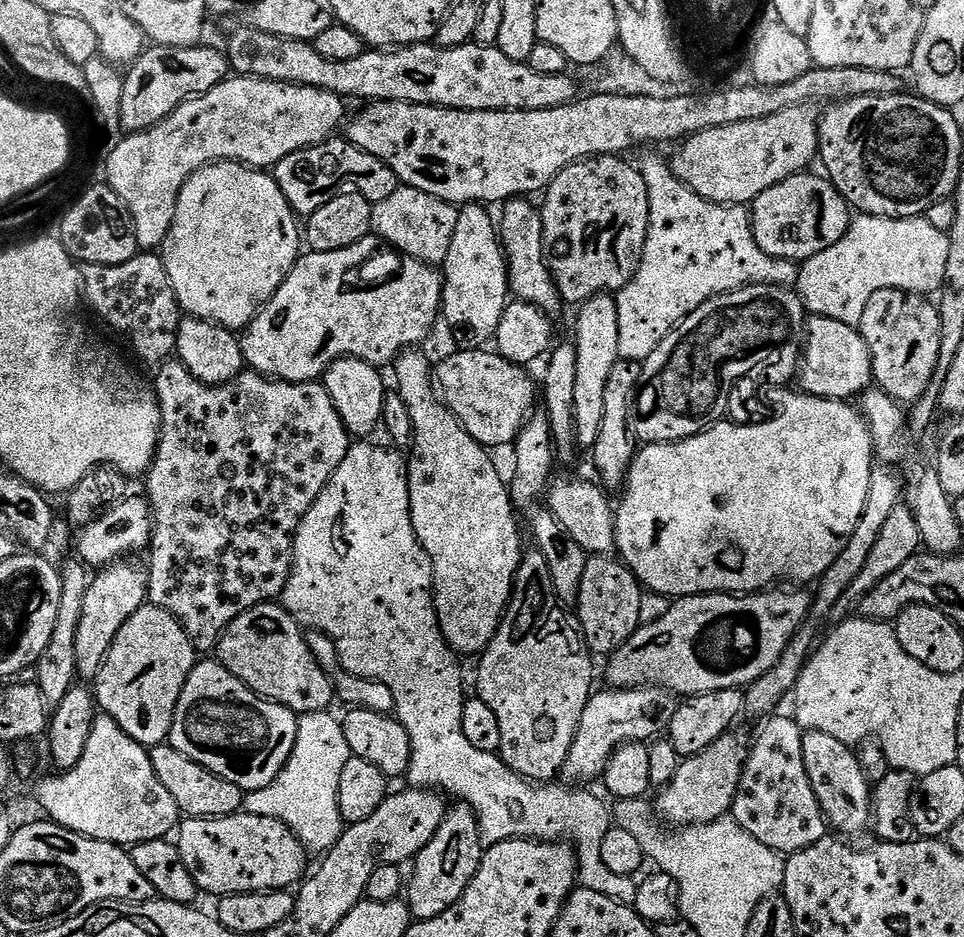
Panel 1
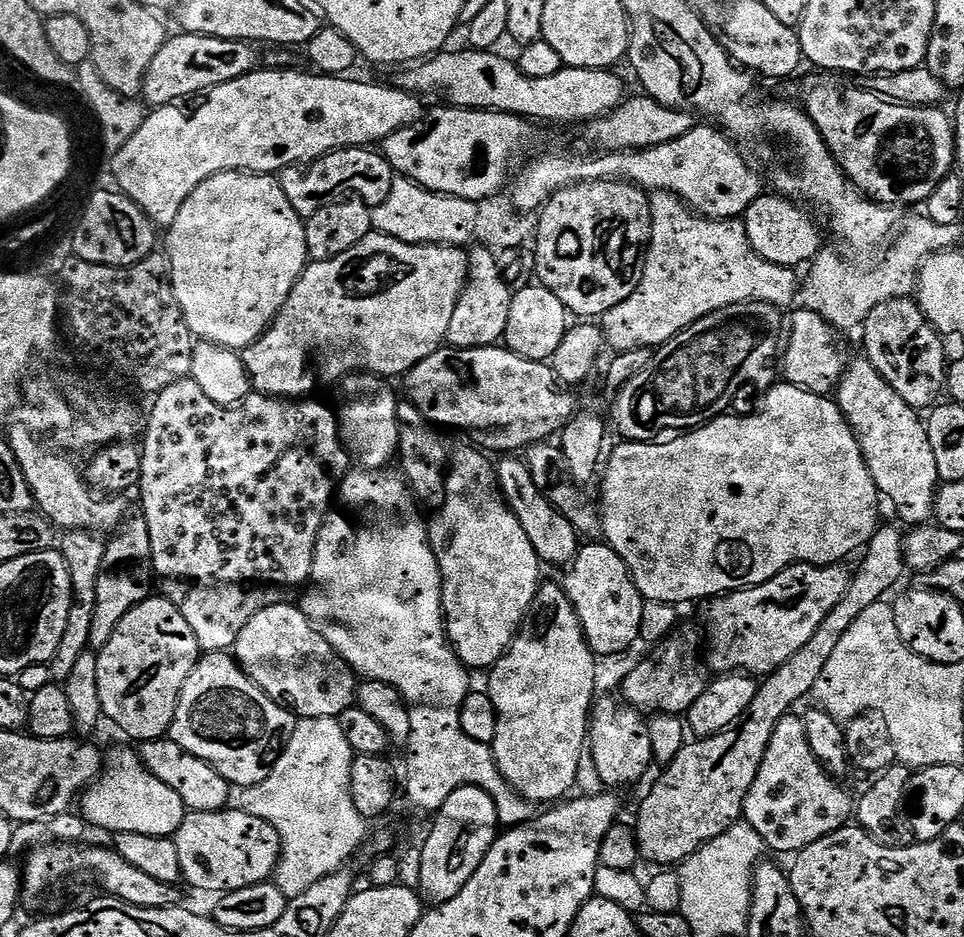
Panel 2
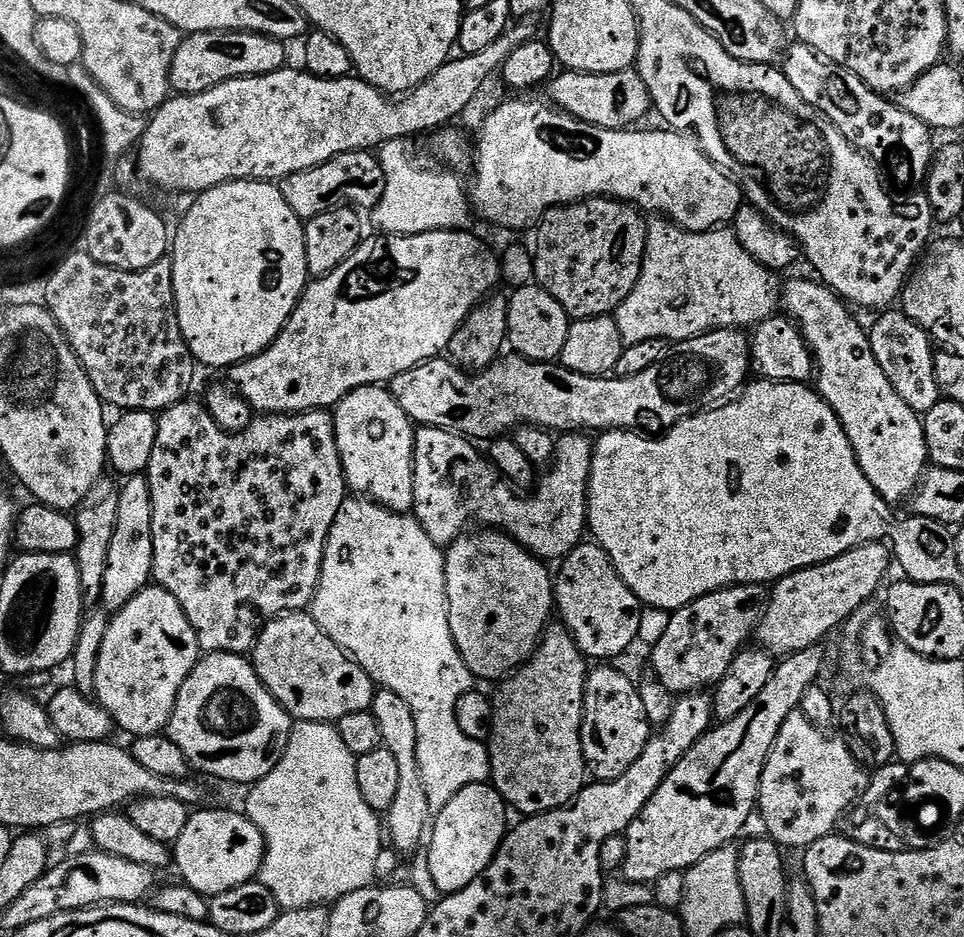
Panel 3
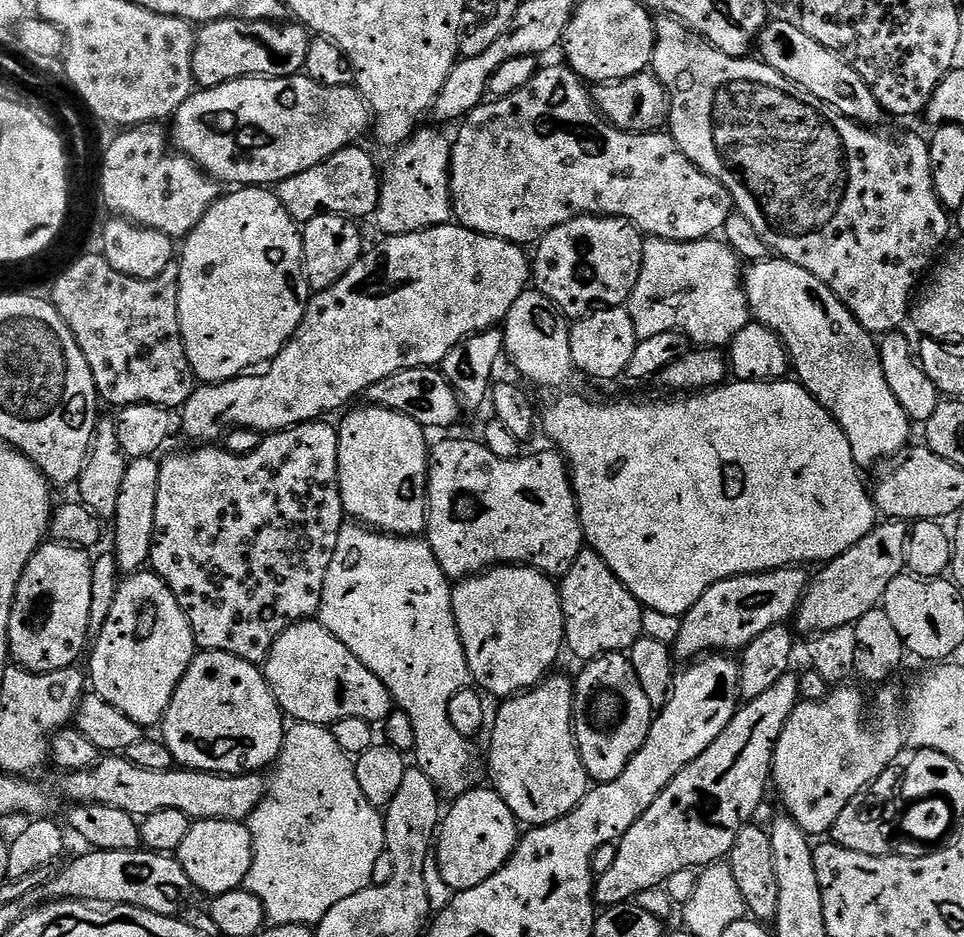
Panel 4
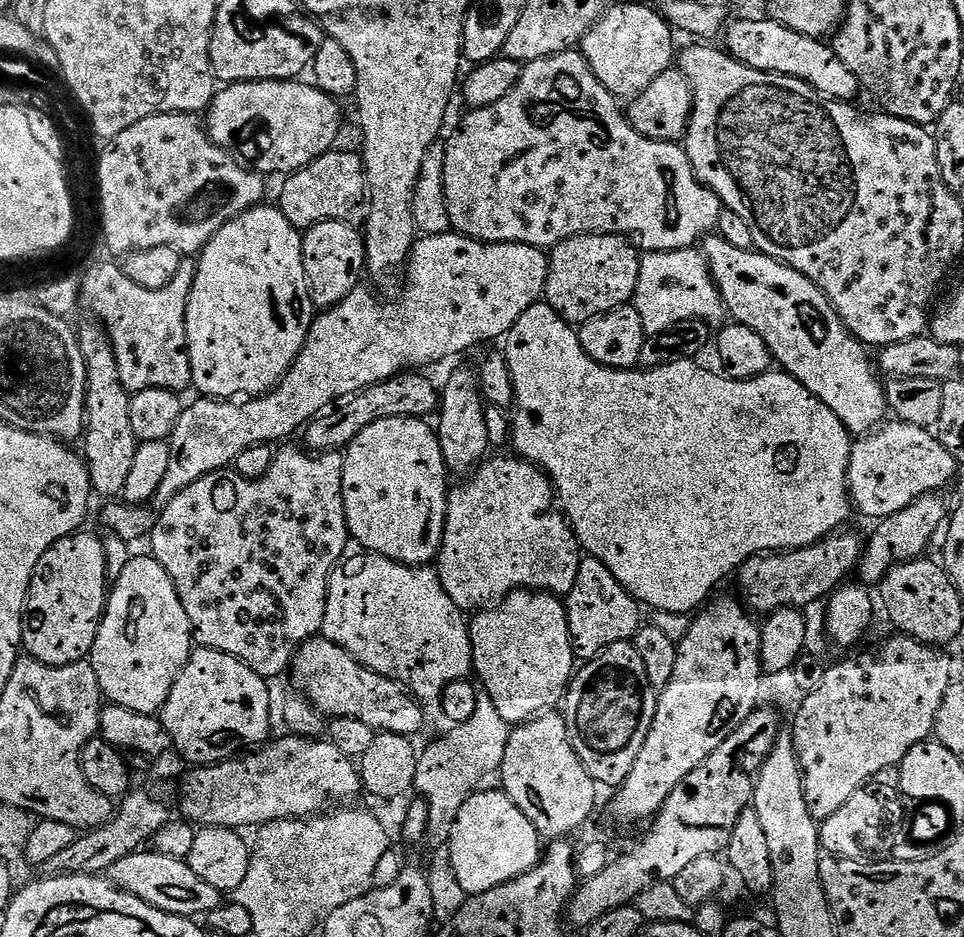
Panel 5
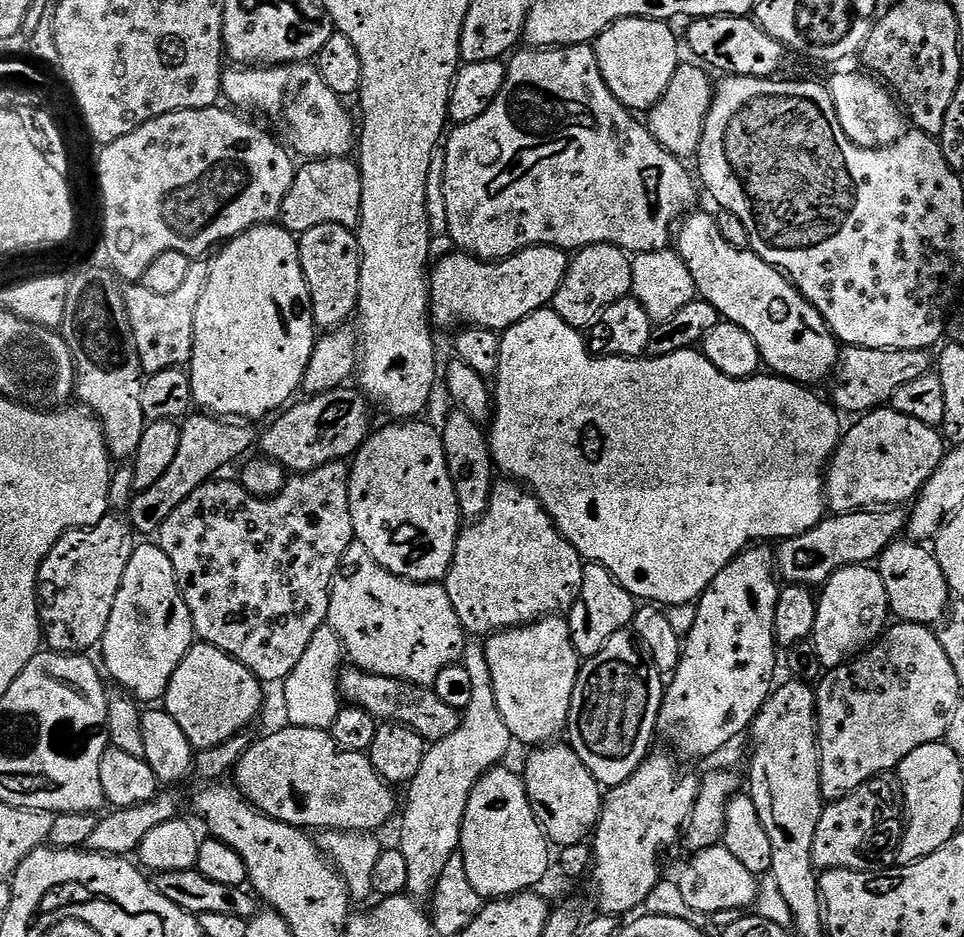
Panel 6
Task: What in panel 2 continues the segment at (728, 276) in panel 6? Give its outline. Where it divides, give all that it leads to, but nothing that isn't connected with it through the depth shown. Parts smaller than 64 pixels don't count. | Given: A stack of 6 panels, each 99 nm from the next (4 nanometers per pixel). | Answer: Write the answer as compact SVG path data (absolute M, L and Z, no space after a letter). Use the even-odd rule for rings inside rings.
M866 358L853 364L851 361L845 367L834 399L852 427L877 492L896 507L897 514L908 526L928 524L934 516L932 503L936 501L936 489L941 478L938 462L934 462L934 450L930 447L928 426L921 413L902 402L894 386L890 386L890 382L886 382L886 378L882 378Z

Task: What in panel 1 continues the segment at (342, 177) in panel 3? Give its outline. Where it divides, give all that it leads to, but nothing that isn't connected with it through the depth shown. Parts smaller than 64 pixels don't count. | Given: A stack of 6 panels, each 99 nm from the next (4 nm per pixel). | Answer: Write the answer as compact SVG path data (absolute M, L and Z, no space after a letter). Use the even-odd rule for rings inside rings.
M347 138L324 140L294 154L286 154L282 162L275 164L274 175L282 194L286 194L286 202L300 218L312 216L314 210L326 206L326 202L338 194L362 194L375 205L386 202L386 198L401 187L400 180L386 162L374 158L374 154L366 154L366 150L354 146Z

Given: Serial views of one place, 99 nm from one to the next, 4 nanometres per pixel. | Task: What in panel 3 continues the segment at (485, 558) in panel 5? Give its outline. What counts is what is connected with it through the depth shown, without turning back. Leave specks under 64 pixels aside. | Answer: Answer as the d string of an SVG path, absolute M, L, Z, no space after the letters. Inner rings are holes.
M417 427L412 503L416 521L435 544L447 546L469 531L469 516L476 526L508 533L527 552L545 562L563 561L582 543L588 528L588 484L592 478L594 444L586 437L561 435L555 459L535 489L536 496L519 496L519 491L500 475L496 465L476 449L479 447L469 437L448 428Z

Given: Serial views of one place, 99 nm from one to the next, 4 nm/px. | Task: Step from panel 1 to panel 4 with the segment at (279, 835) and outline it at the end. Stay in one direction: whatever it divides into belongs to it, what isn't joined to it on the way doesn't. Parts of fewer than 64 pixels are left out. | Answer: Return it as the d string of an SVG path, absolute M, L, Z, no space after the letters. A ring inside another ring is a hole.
M238 820L195 821L178 849L178 859L197 893L205 892L208 898L215 898L227 892L233 892L235 888L243 885L252 865L252 835L247 823Z

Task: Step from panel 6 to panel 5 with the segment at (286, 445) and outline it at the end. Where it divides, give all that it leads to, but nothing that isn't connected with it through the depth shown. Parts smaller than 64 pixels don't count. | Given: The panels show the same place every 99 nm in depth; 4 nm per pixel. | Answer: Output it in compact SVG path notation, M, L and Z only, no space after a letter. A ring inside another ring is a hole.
M405 370L398 376L391 376L388 380L378 382L369 388L363 388L356 395L347 397L331 410L308 421L302 432L302 437L304 436L305 440L303 443L317 454L331 450L344 450L363 428L382 418L394 418L395 416L431 417L431 412L433 415L440 407L440 392L437 385L435 388L426 377L420 375L424 374L416 370Z

